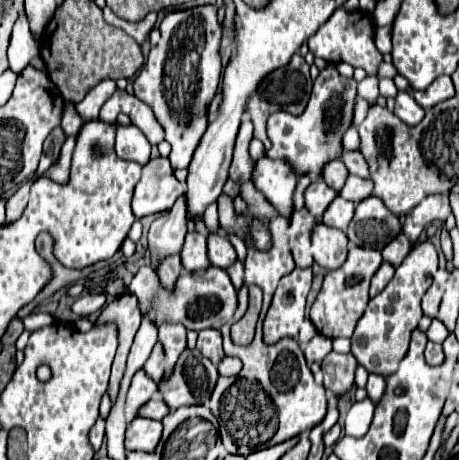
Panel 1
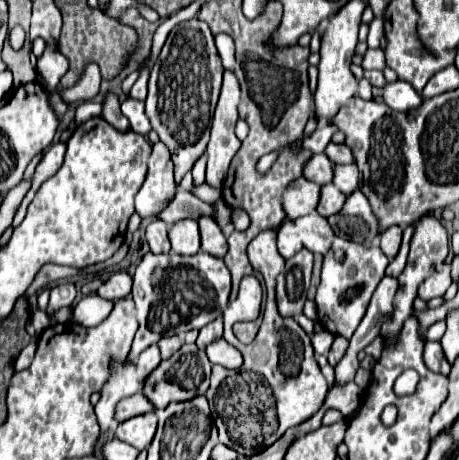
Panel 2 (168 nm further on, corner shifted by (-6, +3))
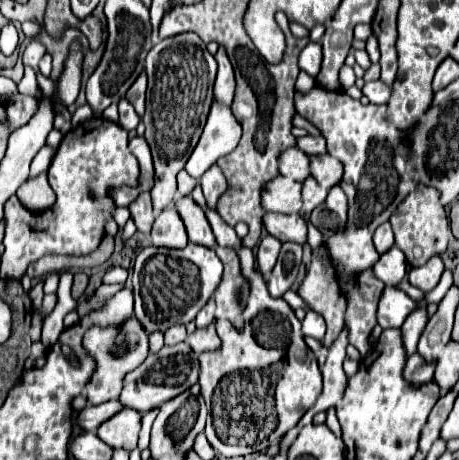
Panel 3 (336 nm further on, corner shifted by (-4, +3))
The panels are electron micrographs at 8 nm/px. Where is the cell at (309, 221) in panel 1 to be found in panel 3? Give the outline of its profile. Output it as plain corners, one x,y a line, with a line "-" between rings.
265,234
259,242
259,248
255,252
255,260
257,260
257,268
259,272
267,278
267,272
273,268
275,260
277,260
277,252
281,250
281,242
269,234

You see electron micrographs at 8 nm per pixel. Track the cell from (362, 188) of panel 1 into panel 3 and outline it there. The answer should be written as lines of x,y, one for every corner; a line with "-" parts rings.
329,154
309,156
311,162
311,176
317,180
319,186
331,188
341,180
341,162

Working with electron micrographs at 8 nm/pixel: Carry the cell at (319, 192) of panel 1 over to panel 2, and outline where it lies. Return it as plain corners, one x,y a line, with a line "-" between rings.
305,178
295,180
287,188
287,192
283,194
283,206
285,206
287,218
295,220
295,218
301,218
301,216
315,212
319,198
321,198
321,186
319,184
305,180

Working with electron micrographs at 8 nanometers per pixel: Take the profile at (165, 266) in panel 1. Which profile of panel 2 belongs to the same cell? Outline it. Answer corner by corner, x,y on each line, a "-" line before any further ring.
153,220
147,226
147,242
149,242
153,254
167,254
167,252
171,252
169,226
163,220

